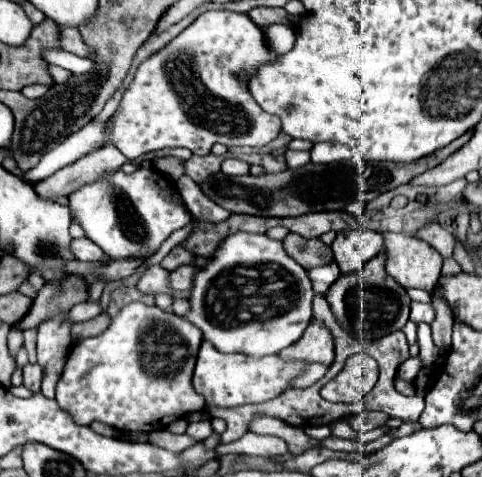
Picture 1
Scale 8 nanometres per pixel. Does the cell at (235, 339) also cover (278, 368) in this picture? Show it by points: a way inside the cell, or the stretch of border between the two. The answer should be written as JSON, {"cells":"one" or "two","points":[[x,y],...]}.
{"cells":"two","points":[[204,339],[209,340],[217,350],[224,353],[245,353],[252,357],[278,354]]}

